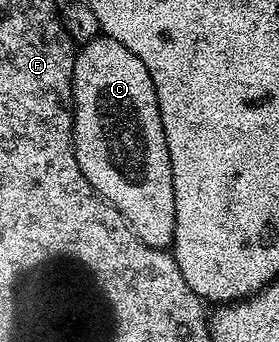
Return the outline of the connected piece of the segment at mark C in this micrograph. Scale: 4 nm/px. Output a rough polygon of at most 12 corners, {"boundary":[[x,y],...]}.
{"boundary":[[114,38],[79,45],[78,170],[151,248],[174,178],[150,70]]}

